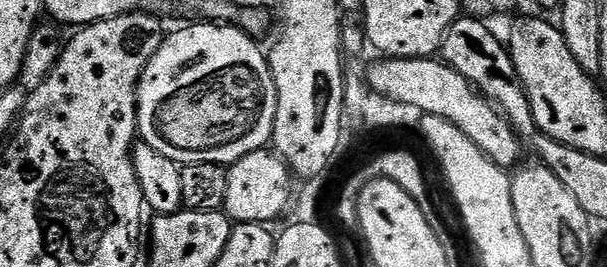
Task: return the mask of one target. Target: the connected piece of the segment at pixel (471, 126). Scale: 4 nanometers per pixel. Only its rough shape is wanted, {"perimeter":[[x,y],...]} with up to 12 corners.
{"perimeter":[[434,57],[371,62],[376,96],[416,105],[496,166],[524,151],[505,115]]}

